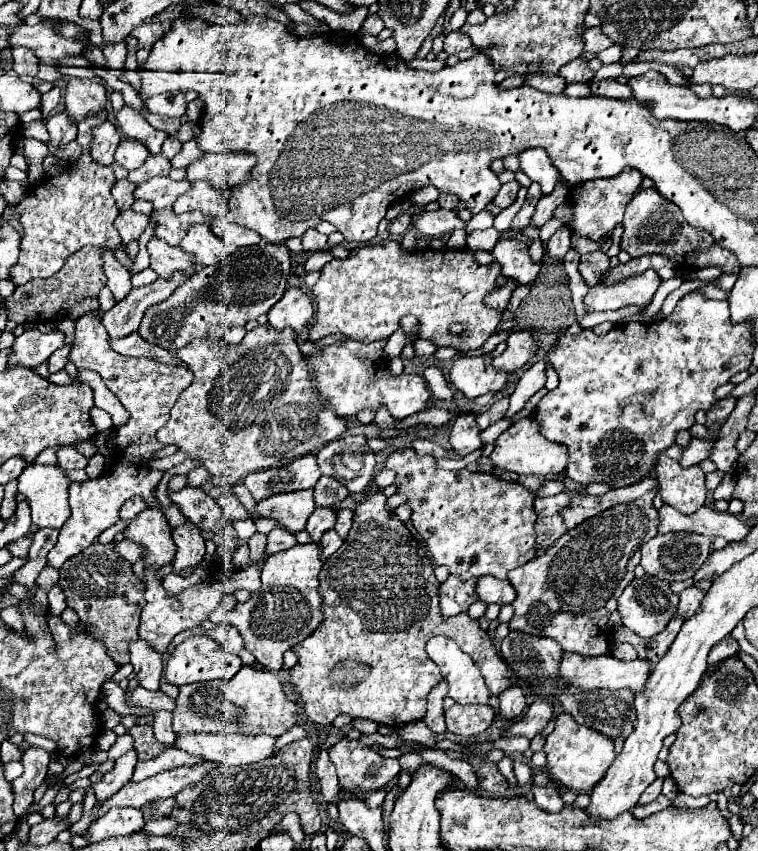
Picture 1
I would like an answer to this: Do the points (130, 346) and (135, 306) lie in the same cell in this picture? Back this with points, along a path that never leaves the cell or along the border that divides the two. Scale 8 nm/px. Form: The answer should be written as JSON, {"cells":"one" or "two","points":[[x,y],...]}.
{"cells":"two","points":[[110,337],[114,337],[114,339],[119,339],[127,337],[129,336],[129,334],[138,333]]}

